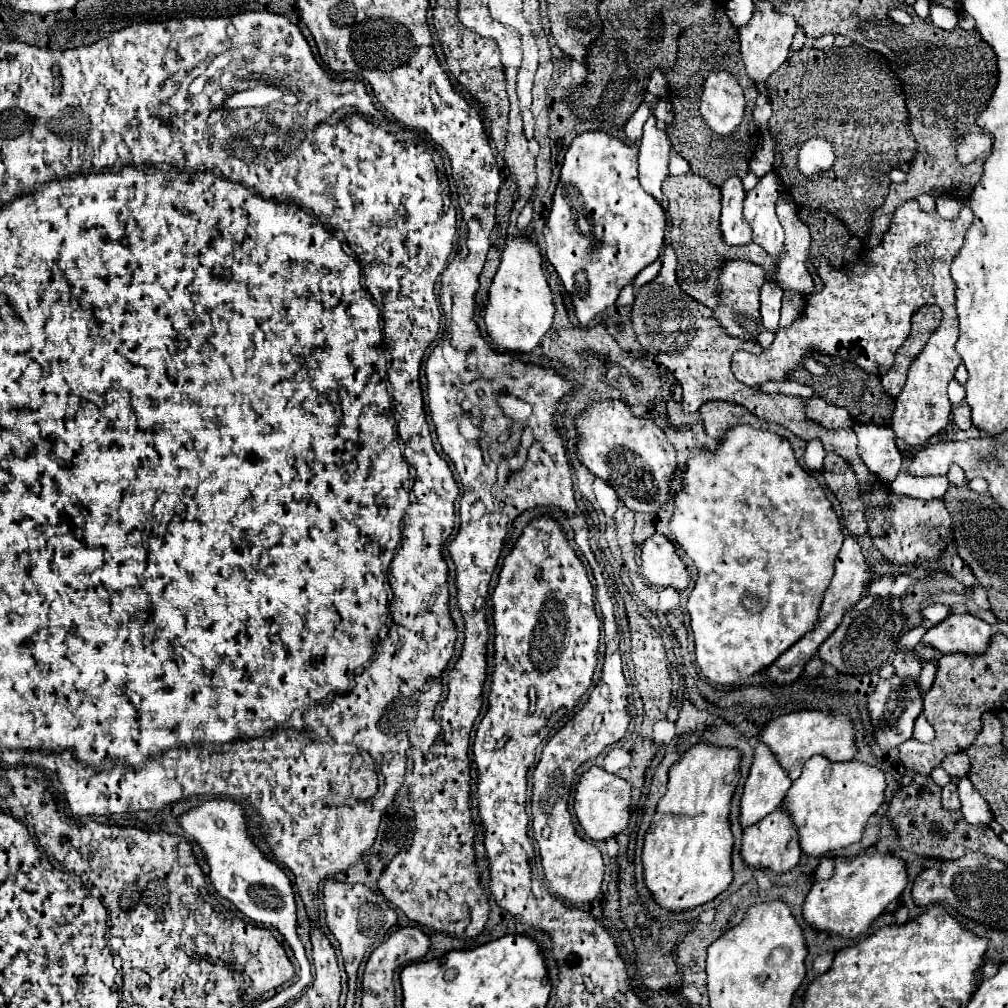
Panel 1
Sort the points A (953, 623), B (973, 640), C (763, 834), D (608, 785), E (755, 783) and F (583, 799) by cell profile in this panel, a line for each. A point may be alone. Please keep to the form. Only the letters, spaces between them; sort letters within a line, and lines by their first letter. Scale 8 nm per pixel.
A B
C
D F
E

